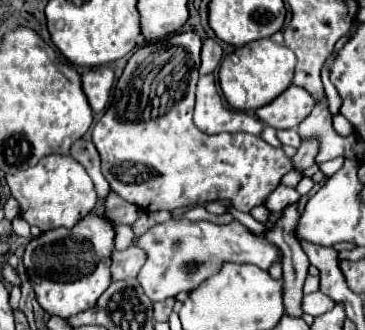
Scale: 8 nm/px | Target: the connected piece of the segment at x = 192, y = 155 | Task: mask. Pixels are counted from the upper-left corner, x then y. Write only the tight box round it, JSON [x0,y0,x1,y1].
[93,32,291,212]

